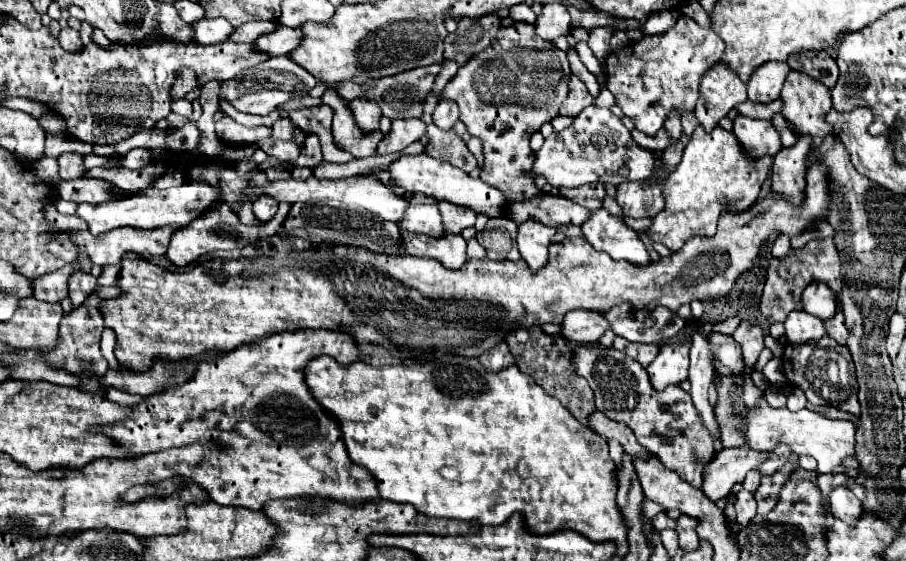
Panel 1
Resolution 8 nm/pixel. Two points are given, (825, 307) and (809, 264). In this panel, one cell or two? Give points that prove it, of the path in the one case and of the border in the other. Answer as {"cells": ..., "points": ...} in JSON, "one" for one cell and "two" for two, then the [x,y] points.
{"cells":"two","points":[[803,310],[801,296],[804,292],[804,289],[810,283],[825,283],[832,291],[835,291],[839,296]]}

